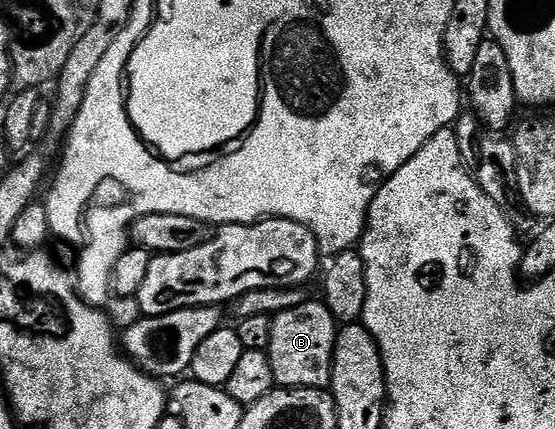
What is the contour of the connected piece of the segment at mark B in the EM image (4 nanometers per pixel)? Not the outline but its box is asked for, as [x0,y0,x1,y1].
[268,300,338,388]

